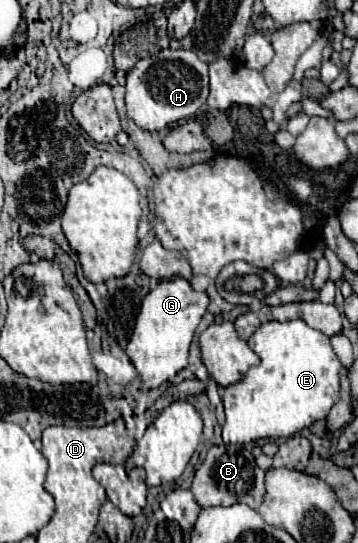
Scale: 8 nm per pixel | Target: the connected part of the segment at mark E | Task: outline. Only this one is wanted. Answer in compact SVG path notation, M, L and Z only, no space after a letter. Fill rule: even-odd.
M303 319L287 323L269 321L261 325L247 343L259 355L261 363L251 367L241 381L229 385L223 391L226 420L222 426L222 439L225 444L244 445L257 439L291 437L293 433L311 427L317 419L327 417L329 409L339 399L339 373L342 365L337 355L333 355L331 339L325 333L309 327Z

